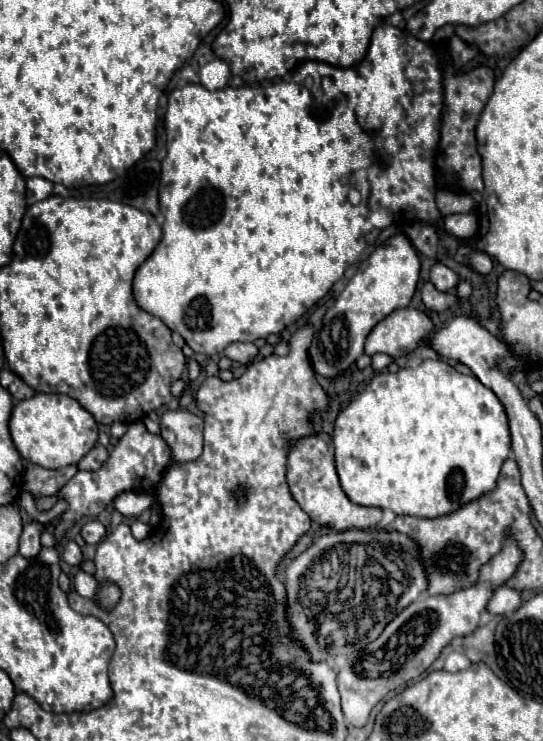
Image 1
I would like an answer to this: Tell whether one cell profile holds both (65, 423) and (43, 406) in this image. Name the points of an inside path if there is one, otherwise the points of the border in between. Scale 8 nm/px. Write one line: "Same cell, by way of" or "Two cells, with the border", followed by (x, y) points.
Same cell, by way of (54, 417)

